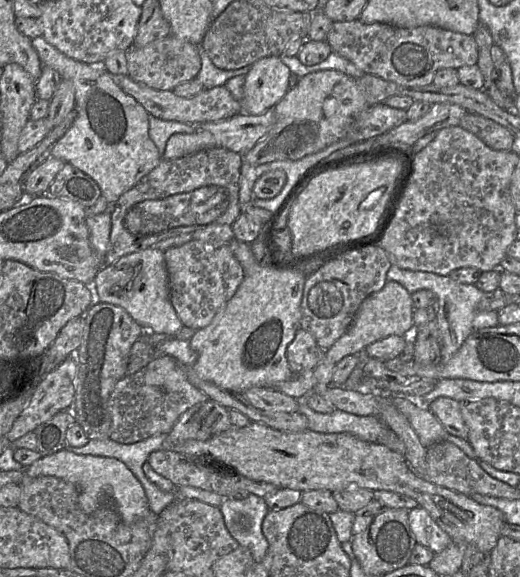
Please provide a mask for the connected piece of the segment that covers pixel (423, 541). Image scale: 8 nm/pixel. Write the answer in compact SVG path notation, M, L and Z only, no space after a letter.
M421 506L409 510L408 523L417 544L427 547L435 554L443 551L453 541Z

